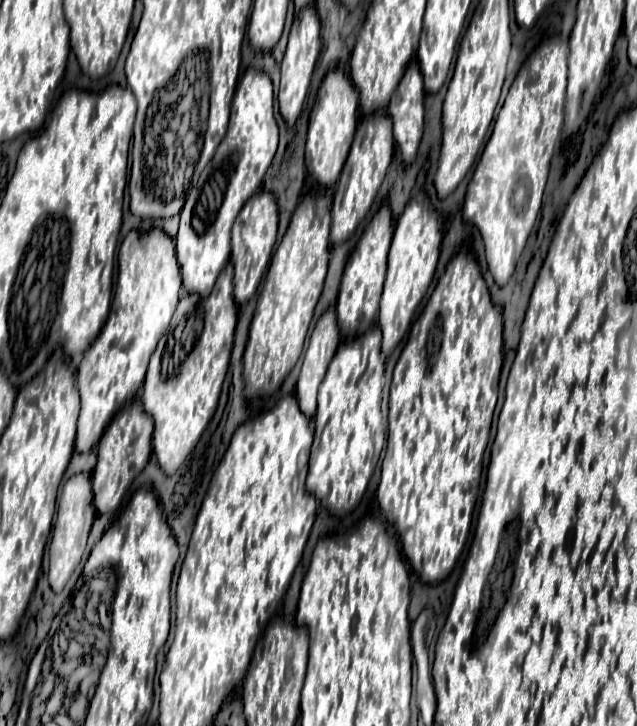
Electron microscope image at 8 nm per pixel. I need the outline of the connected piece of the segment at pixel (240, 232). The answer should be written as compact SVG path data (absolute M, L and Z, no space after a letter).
M259 192L251 196L241 208L231 231L230 260L234 269L234 299L237 304L245 304L257 290L263 274L267 272L267 264L271 258L271 250L277 238L277 202L273 192Z

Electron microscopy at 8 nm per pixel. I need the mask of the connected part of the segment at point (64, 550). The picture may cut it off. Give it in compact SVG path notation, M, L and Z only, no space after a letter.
M83 472L73 474L63 486L63 492L59 498L59 508L57 508L57 518L55 518L55 526L53 526L53 536L51 536L51 544L49 544L49 584L51 584L53 592L63 590L71 572L81 562L93 518L95 518L95 506L93 506L91 476L87 476Z

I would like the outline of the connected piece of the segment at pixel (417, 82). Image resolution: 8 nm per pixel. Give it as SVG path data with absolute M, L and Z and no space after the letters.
M417 62L405 70L399 86L389 102L389 116L393 120L393 136L405 164L411 164L423 134L423 76Z

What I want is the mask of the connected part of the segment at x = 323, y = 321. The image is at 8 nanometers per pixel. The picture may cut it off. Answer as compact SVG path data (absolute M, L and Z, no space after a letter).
M329 306L315 322L315 328L311 332L309 346L303 358L303 366L299 372L297 388L295 388L299 408L309 418L315 416L317 390L339 342L341 342L341 332L337 326L337 314L335 314L335 308Z

